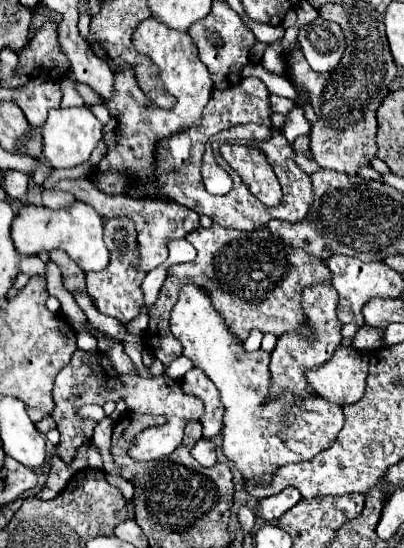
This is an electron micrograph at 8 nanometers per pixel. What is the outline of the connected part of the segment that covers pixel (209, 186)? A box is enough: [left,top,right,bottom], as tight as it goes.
[200,143,232,195]

